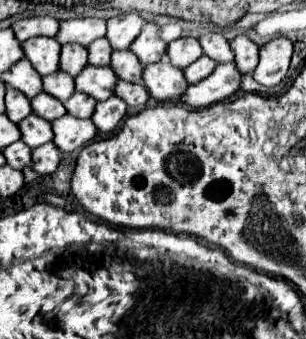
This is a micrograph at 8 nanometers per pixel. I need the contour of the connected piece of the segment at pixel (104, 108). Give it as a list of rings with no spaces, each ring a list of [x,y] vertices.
[[[114,95],[108,101],[102,101],[96,105],[92,121],[98,127],[98,131],[112,133],[124,115],[126,115],[126,105],[124,105],[124,101],[120,101],[120,97]]]

